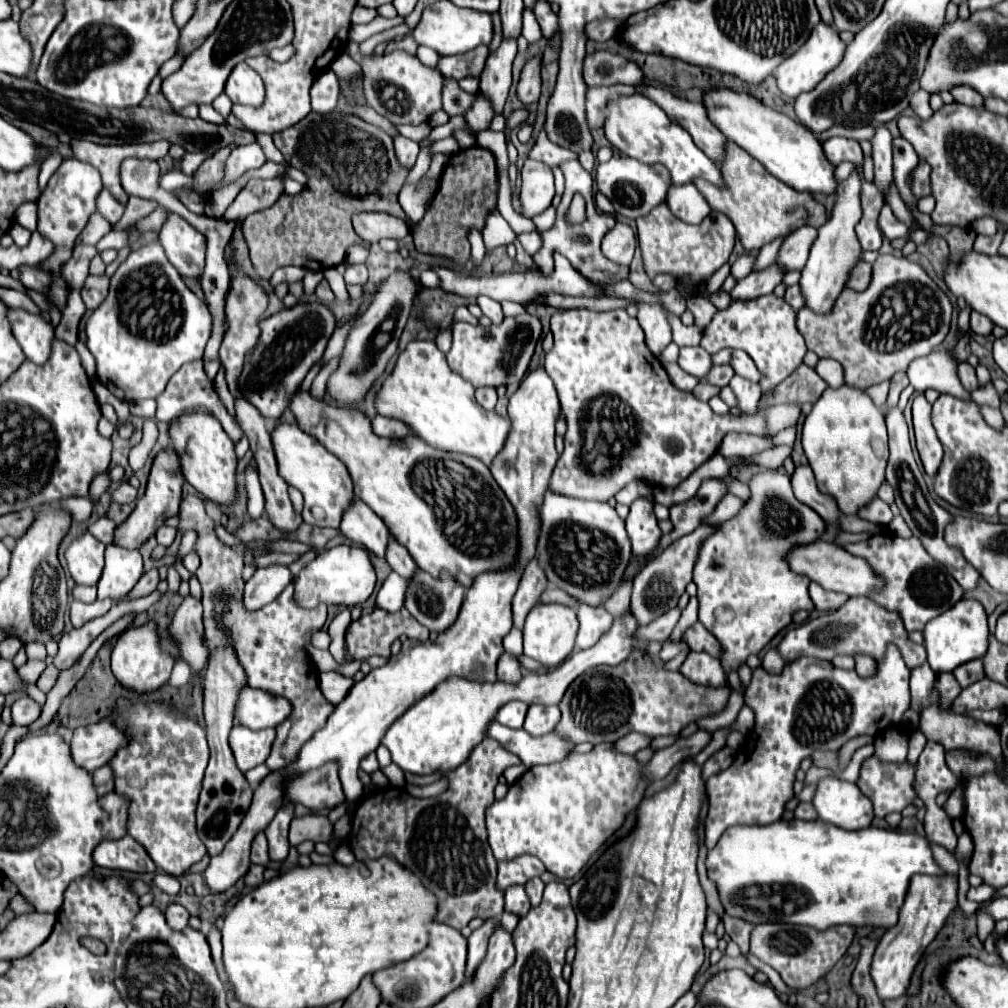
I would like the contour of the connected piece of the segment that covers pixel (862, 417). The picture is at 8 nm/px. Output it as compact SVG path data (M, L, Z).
M849 384L837 390L827 388L803 424L801 442L815 472L817 488L821 494L833 496L843 514L857 514L877 496L889 460L887 428L883 412L865 392Z

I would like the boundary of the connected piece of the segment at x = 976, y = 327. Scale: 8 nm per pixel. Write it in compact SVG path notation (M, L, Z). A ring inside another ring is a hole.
M971 312L971 332L975 332L975 334L983 334L983 336L989 336L991 332L993 332L993 328L995 328L995 324L987 318L987 316L983 316L983 314L979 314L979 312Z

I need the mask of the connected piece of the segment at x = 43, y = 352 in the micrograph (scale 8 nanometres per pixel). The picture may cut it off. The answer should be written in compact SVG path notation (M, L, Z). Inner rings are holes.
M13 308L9 310L9 322L25 356L35 364L45 364L51 356L51 344L55 338L51 324L41 316Z

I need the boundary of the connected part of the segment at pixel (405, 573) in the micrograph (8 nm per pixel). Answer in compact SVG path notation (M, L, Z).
M391 538L389 544L387 544L385 560L387 560L389 566L391 566L397 574L401 574L405 580L409 580L409 576L413 576L413 572L417 570L415 560L409 556L409 552L405 550L405 546L401 546L395 538Z

